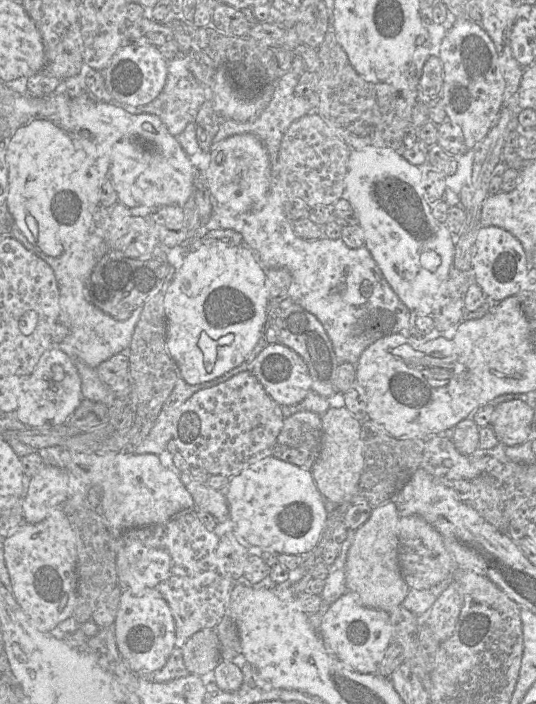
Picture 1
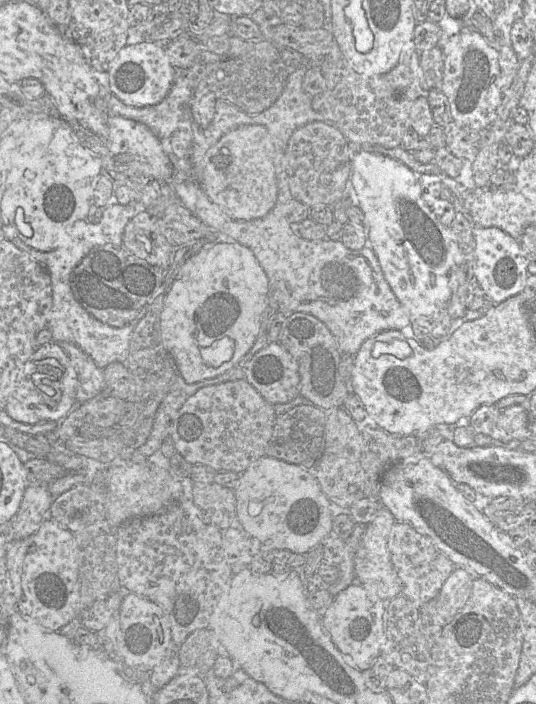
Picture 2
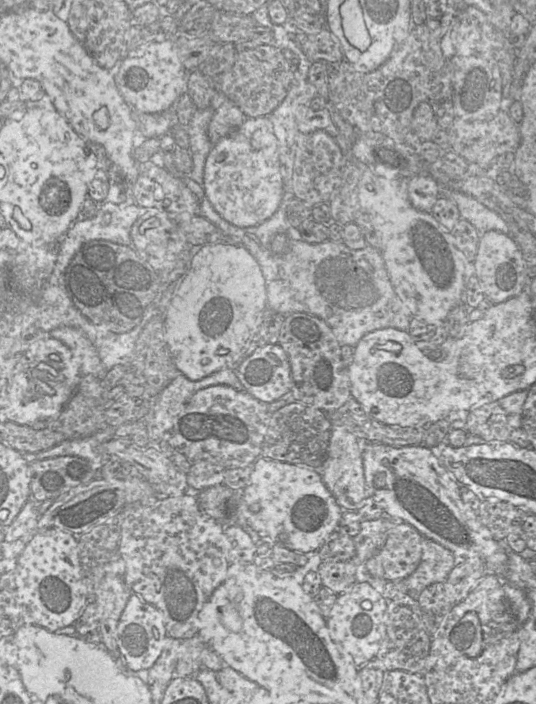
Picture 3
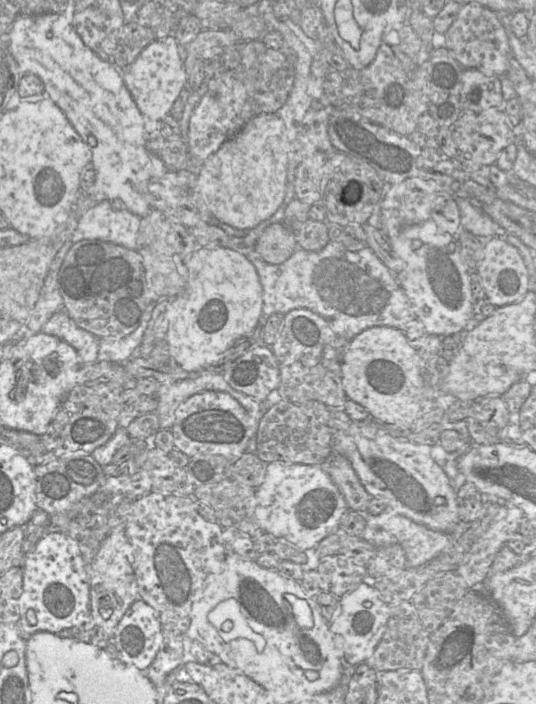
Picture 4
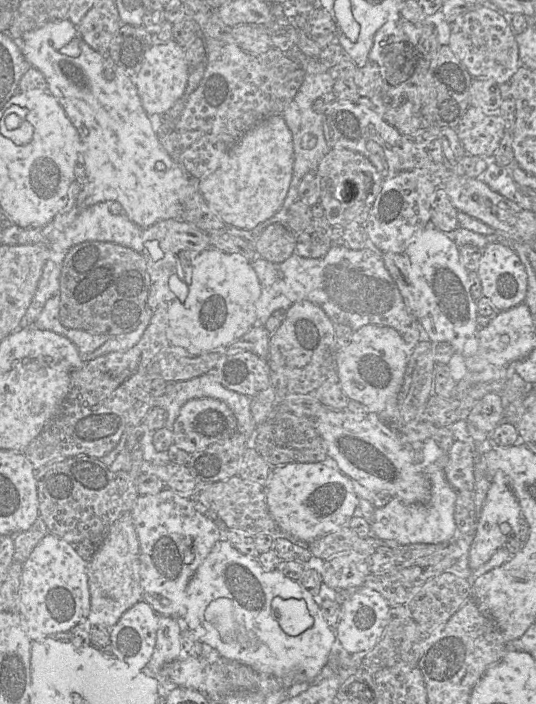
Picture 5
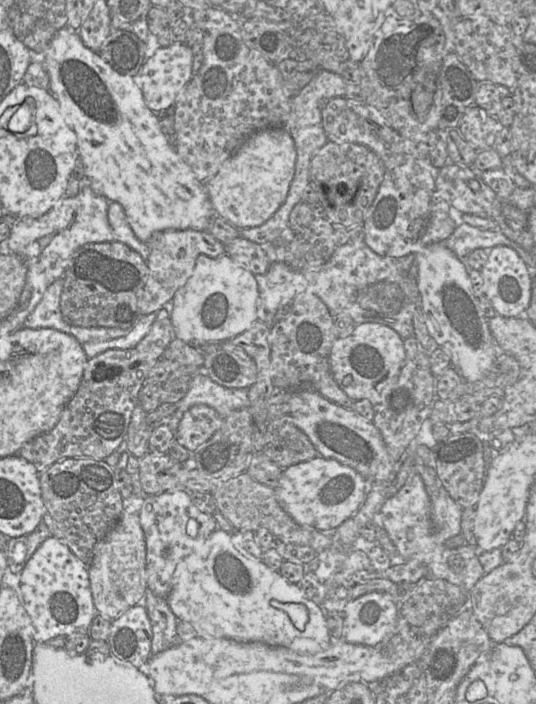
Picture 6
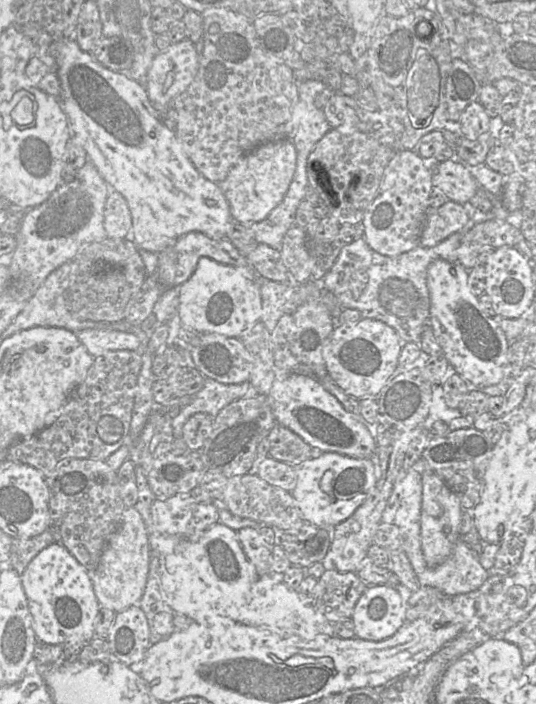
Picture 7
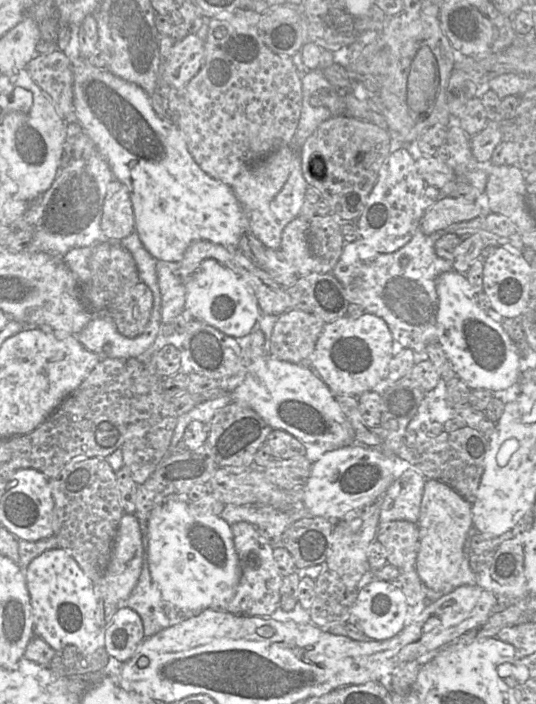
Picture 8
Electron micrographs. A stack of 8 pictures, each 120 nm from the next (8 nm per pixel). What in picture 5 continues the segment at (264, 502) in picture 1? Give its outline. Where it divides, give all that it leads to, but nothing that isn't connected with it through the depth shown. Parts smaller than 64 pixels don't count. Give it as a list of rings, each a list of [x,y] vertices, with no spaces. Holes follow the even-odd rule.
[[[323,462],[276,466],[265,490],[268,509],[279,528],[302,544],[347,525],[360,499],[354,481]]]

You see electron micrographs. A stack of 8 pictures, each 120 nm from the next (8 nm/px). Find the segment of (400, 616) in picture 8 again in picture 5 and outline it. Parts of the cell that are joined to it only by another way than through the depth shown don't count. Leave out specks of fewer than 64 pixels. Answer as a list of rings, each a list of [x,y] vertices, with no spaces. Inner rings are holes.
[[[365,587],[342,594],[343,602],[340,607],[340,622],[335,630],[336,638],[348,653],[368,652],[382,637],[389,622],[391,606],[379,592]]]

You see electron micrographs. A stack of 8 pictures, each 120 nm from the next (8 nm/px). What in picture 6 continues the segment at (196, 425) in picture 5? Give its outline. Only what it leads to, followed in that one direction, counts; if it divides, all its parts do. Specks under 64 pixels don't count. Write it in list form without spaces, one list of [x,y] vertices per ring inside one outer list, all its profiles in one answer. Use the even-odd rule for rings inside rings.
[[[196,404],[182,416],[176,431],[176,439],[187,450],[194,453],[215,434],[222,420],[215,409],[205,404]]]

